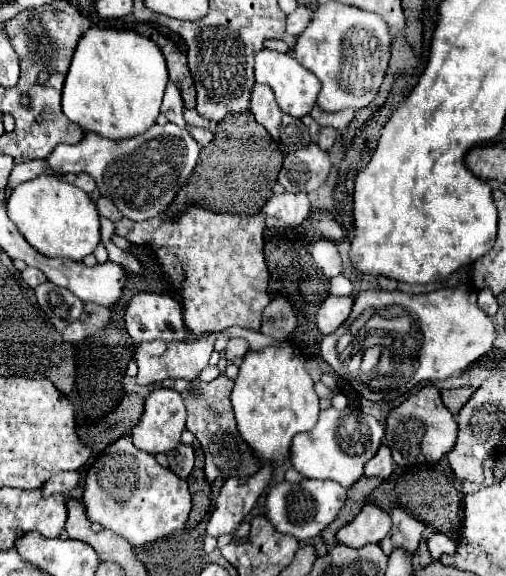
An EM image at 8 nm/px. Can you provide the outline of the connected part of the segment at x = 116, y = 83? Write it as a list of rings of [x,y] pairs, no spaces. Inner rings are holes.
[[[93,26],[77,44],[63,88],[63,114],[85,132],[95,132],[117,142],[127,140],[147,132],[157,122],[167,82],[165,58],[155,42],[133,30],[103,30]]]

